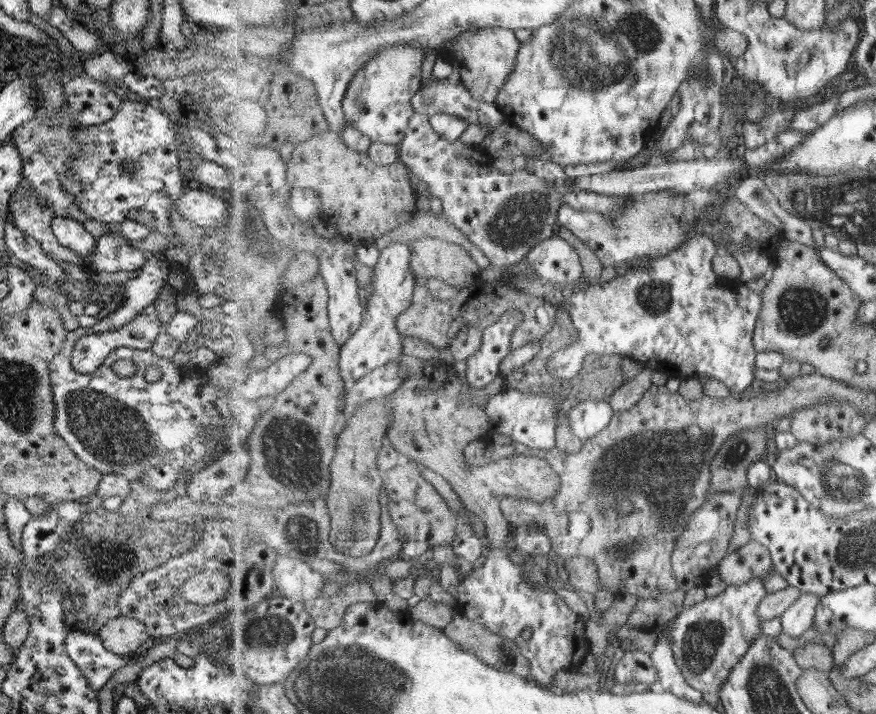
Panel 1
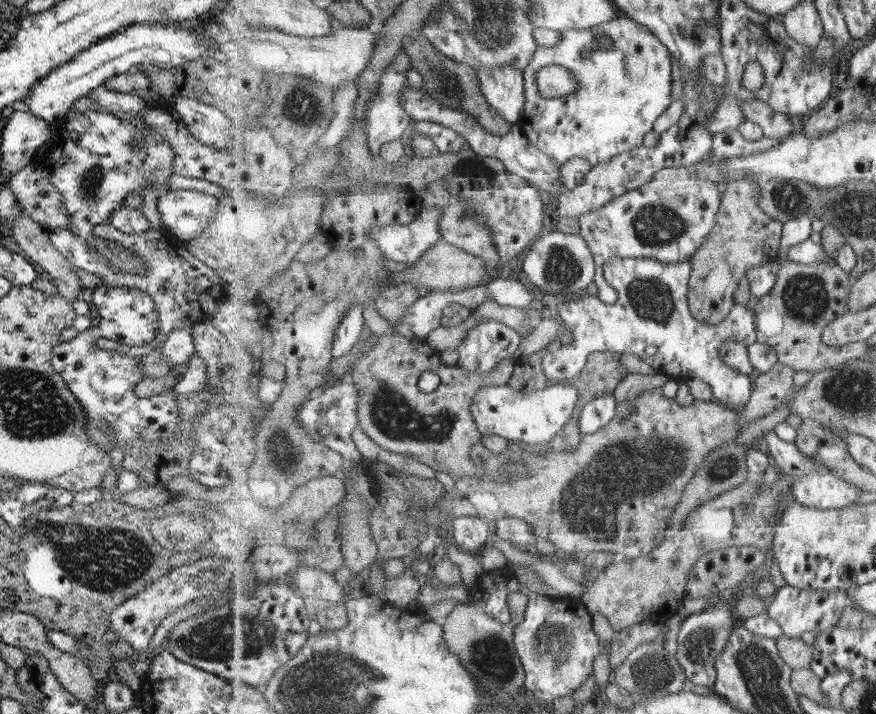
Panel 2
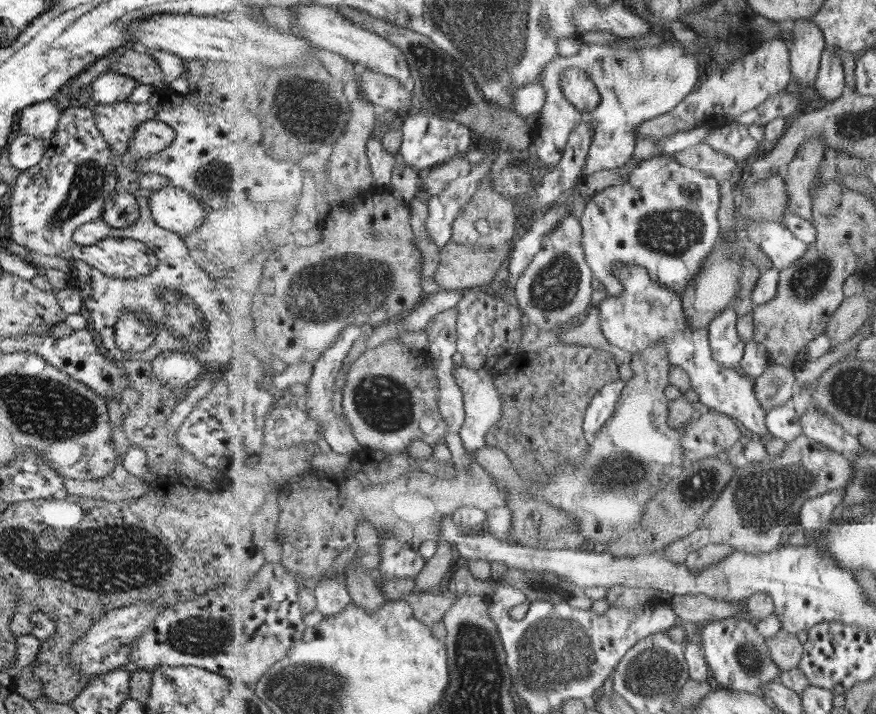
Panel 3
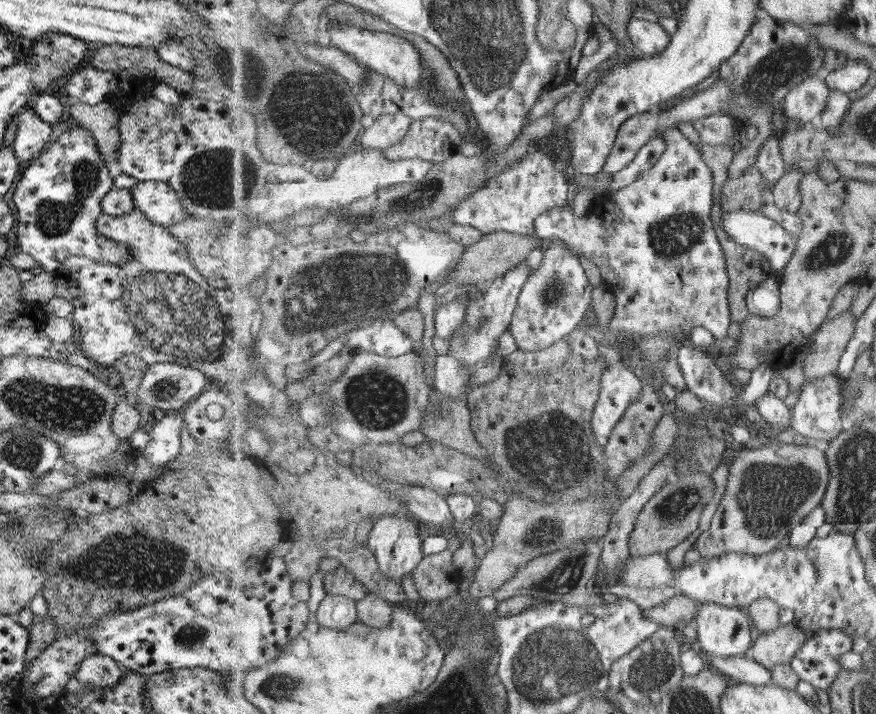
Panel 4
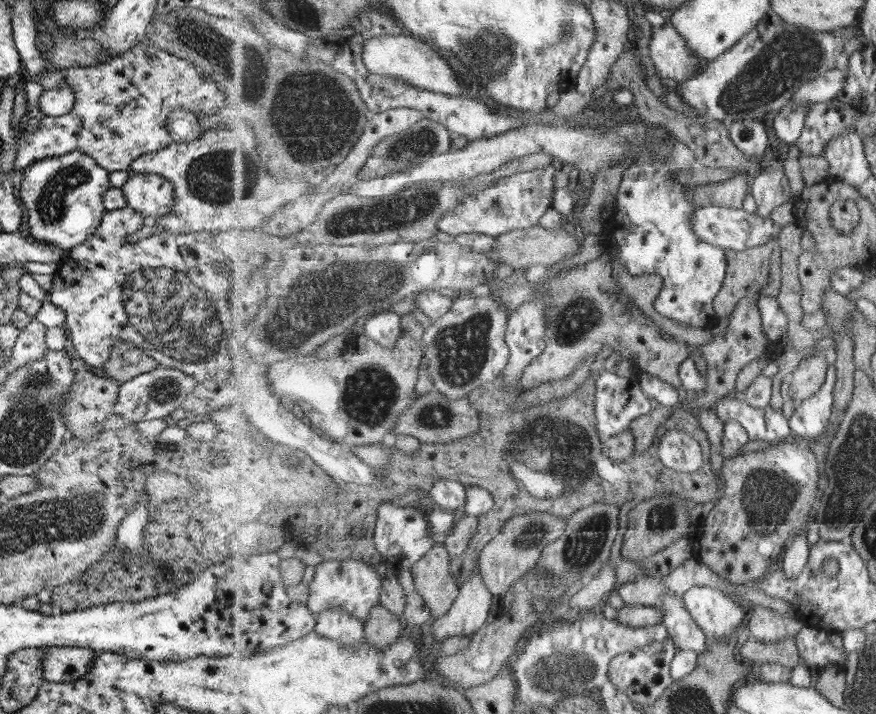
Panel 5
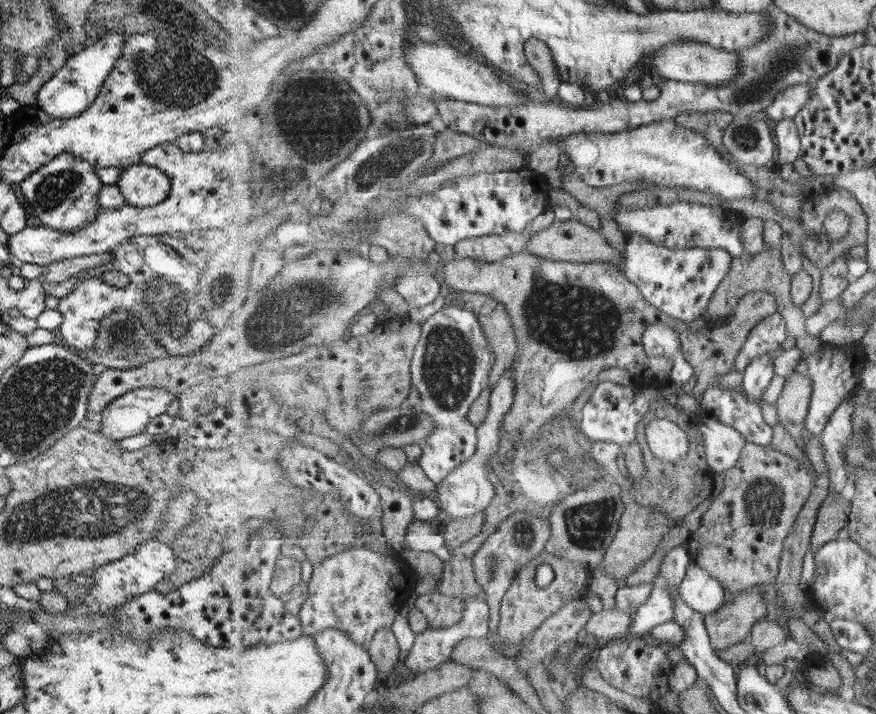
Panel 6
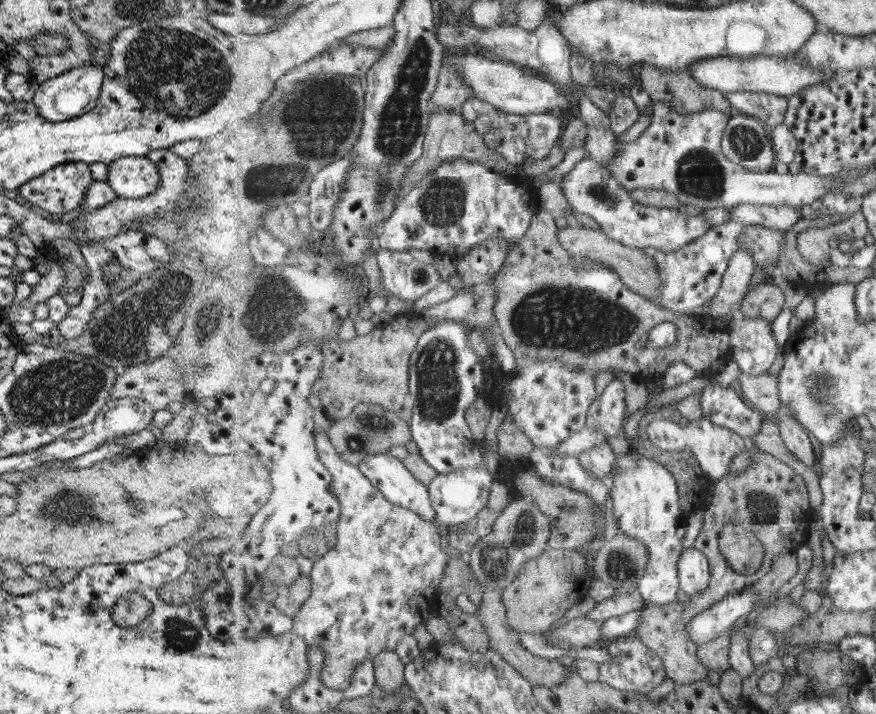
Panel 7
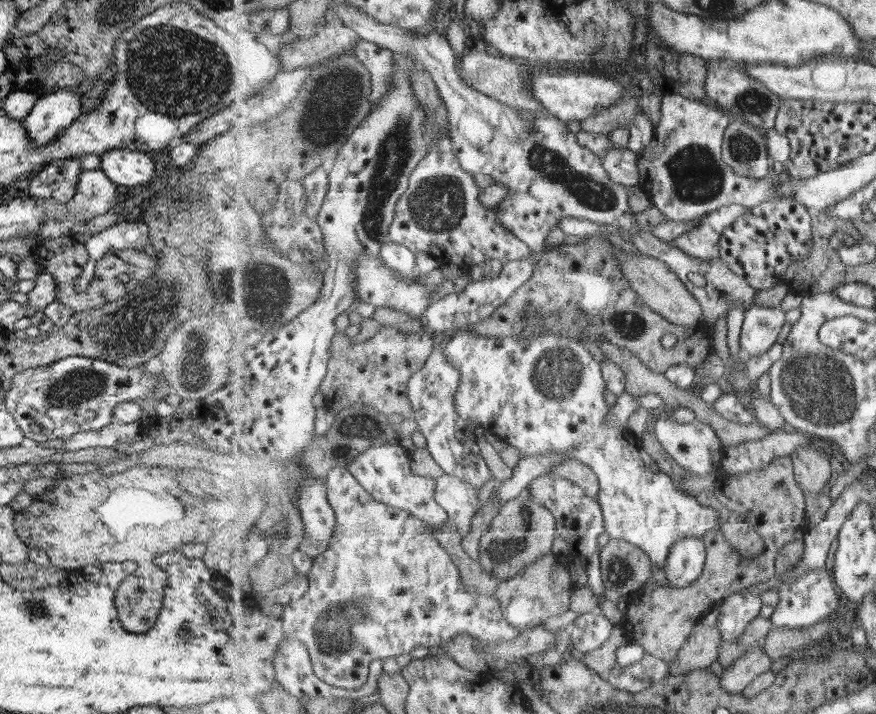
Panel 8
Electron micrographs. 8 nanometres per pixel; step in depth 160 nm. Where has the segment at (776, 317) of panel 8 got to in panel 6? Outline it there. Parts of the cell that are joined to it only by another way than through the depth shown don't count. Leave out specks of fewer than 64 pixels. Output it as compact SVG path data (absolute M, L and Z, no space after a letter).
M770 353L762 354L754 358L749 366L743 371L743 381L739 388L743 388L743 392L758 398L761 403L761 398L765 394L767 387L774 381L776 372L774 371L774 360L771 359Z

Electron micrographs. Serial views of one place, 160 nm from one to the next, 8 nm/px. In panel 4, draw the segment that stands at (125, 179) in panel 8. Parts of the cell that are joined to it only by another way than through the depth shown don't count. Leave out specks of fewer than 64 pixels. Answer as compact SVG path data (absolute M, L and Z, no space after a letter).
M138 181L130 189L134 210L159 226L168 227L187 216L177 193L161 181Z

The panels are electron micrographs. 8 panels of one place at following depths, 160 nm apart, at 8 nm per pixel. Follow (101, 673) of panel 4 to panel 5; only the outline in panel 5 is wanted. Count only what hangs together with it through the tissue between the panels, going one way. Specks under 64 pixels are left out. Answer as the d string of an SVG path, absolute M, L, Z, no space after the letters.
M71 646L44 647L42 678L51 682L77 680L92 667L94 651Z

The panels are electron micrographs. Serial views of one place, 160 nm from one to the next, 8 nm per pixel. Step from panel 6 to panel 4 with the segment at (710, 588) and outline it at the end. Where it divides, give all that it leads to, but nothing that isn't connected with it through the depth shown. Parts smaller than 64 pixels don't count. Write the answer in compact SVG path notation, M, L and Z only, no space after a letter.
M703 602L696 618L698 646L721 658L748 656L752 650L752 621L739 608Z

